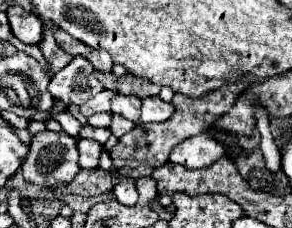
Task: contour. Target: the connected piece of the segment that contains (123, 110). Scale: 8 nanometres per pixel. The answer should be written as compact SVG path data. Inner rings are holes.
M116 94L112 98L112 112L132 120L136 126L140 124L138 122L138 102L140 98L138 96L124 96L124 94Z

